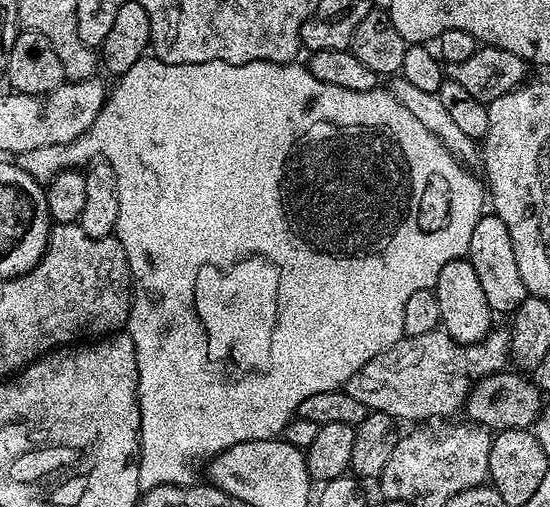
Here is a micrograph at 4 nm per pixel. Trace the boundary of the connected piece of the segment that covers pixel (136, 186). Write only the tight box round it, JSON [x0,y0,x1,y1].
[76,54,486,490]

